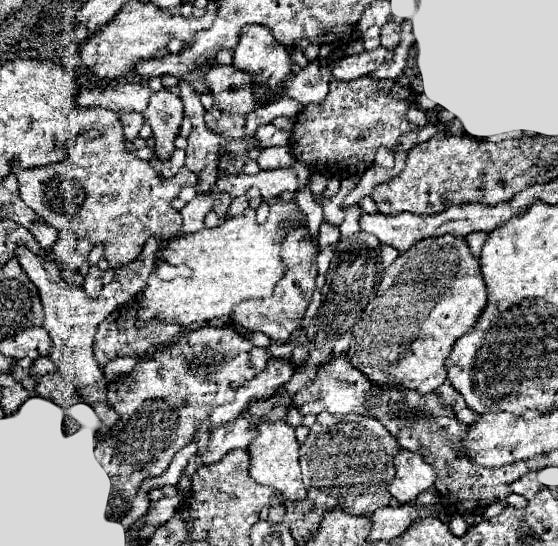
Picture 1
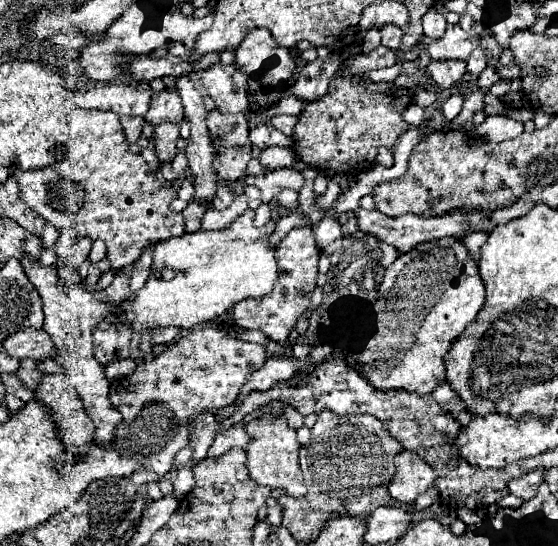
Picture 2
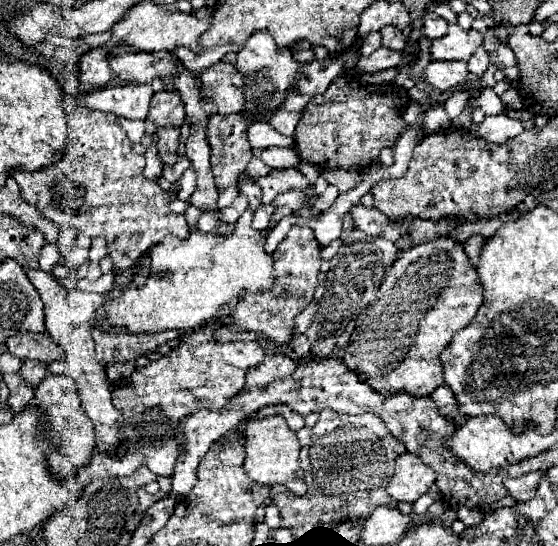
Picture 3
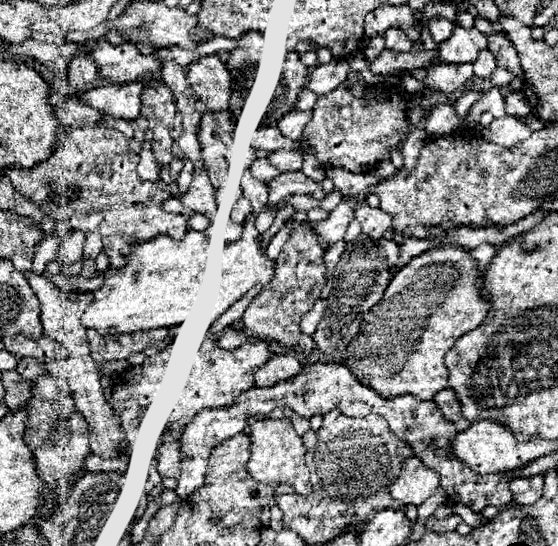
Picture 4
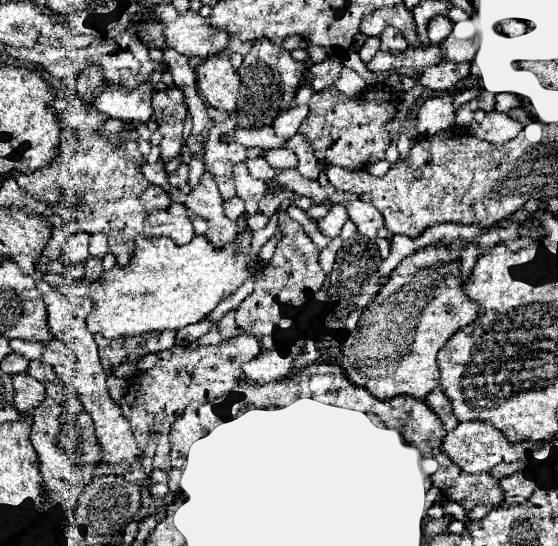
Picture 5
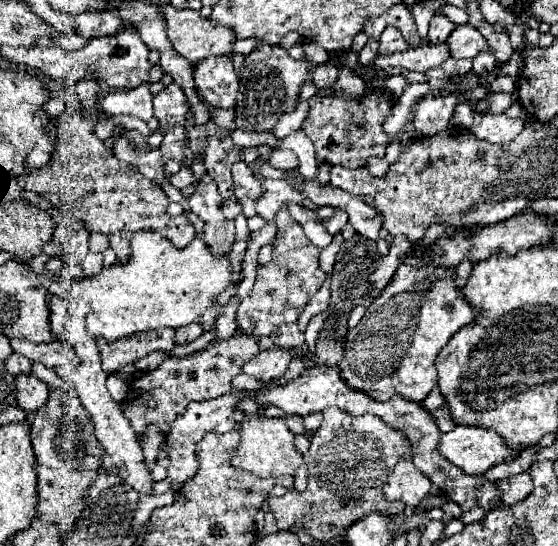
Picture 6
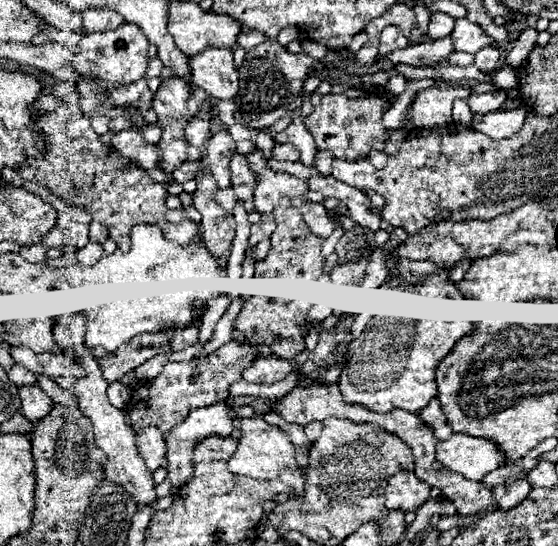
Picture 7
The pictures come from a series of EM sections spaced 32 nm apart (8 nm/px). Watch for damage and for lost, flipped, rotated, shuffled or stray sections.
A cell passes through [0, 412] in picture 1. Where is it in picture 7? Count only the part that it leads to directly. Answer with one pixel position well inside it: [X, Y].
[16, 424]

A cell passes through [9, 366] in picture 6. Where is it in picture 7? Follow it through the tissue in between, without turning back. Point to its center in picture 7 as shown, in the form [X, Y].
[19, 376]

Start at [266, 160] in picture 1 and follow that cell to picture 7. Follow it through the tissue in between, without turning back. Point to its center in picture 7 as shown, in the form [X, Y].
[283, 152]

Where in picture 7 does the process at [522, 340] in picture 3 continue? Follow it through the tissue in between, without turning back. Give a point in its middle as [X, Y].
[534, 330]

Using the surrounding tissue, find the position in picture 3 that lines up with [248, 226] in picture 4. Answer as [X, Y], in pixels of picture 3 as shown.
[243, 224]

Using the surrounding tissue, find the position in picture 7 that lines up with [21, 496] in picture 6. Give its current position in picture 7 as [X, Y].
[21, 502]

